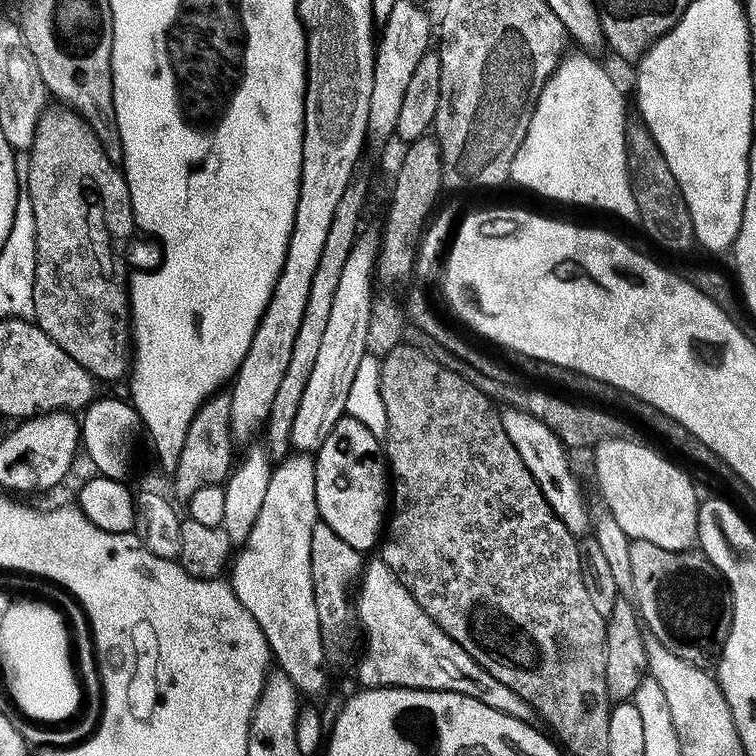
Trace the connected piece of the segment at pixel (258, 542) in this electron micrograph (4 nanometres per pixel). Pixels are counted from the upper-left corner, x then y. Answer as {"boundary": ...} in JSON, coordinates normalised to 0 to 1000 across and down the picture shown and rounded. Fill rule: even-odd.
{"boundary":[[[382,601],[361,618],[347,675],[341,675],[335,700],[316,721],[304,746],[310,786],[320,802],[336,812],[336,823],[341,823],[347,839],[354,845],[361,874],[382,894],[384,902],[402,923],[421,919],[434,905],[434,889],[429,885],[431,858],[423,837],[421,802],[415,802],[415,770],[410,759],[410,706],[419,690],[417,607],[407,601]]]}

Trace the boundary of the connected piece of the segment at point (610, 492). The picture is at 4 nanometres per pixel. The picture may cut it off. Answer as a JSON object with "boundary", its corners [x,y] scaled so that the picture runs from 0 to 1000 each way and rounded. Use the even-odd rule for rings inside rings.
{"boundary":[[[845,581],[795,582],[787,589],[783,614],[799,655],[798,671],[812,683],[833,716],[865,717],[876,728],[911,729],[922,718],[926,667],[921,661],[921,646],[897,615],[847,586]]]}

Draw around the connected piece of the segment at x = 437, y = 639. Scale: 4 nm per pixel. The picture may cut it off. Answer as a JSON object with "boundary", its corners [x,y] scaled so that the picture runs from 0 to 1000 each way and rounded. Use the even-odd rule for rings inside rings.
{"boundary":[[[501,738],[488,739],[483,745],[481,754],[476,759],[474,779],[476,784],[470,784],[468,803],[471,819],[479,832],[479,852],[481,847],[481,864],[476,868],[476,874],[471,878],[471,894],[478,899],[481,910],[562,910],[570,915],[604,915],[616,918],[622,923],[632,923],[638,934],[649,934],[652,939],[664,939],[664,944],[675,944],[675,950],[702,954],[706,943],[704,935],[690,925],[669,902],[659,902],[651,889],[646,889],[606,849],[597,847],[583,831],[577,827],[553,802],[553,796],[542,786],[537,775],[511,749],[511,743]]]}

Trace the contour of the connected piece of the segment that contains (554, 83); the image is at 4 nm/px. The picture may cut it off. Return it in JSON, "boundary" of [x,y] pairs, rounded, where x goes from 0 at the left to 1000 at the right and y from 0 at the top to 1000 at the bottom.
{"boundary":[[[747,73],[739,87],[733,93],[733,98],[720,111],[717,124],[712,130],[712,140],[706,146],[706,156],[701,161],[701,172],[696,172],[696,183],[690,183],[690,193],[685,193],[685,204],[680,204],[680,220],[677,221],[676,242],[689,243],[693,249],[700,249],[704,254],[710,254],[714,259],[726,259],[730,265],[747,265],[751,270],[784,270],[788,275],[800,275],[804,280],[811,280],[815,286],[821,286],[825,291],[840,292],[841,269],[839,257],[833,251],[833,235],[831,234],[831,176],[828,173],[833,163],[831,148],[825,144],[825,127],[820,123],[817,112],[810,107],[810,101],[787,79],[783,74],[757,74]]]}

